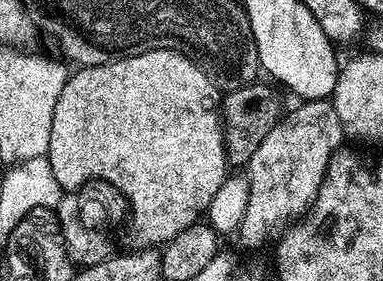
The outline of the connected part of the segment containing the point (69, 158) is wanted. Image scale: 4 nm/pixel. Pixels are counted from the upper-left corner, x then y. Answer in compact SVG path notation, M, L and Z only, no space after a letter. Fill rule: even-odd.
M156 48L134 54L128 58L115 58L100 66L84 66L76 69L61 88L61 96L57 96L57 108L53 108L53 128L49 128L49 148L45 155L47 163L53 168L53 176L57 176L57 184L64 192L79 190L87 182L100 181L115 187L120 195L131 205L131 222L135 230L151 244L165 244L173 240L182 230L200 221L208 204L217 196L217 190L229 173L227 161L227 143L223 140L223 119L221 117L221 90L214 78L209 77L192 58L186 58L177 50Z

